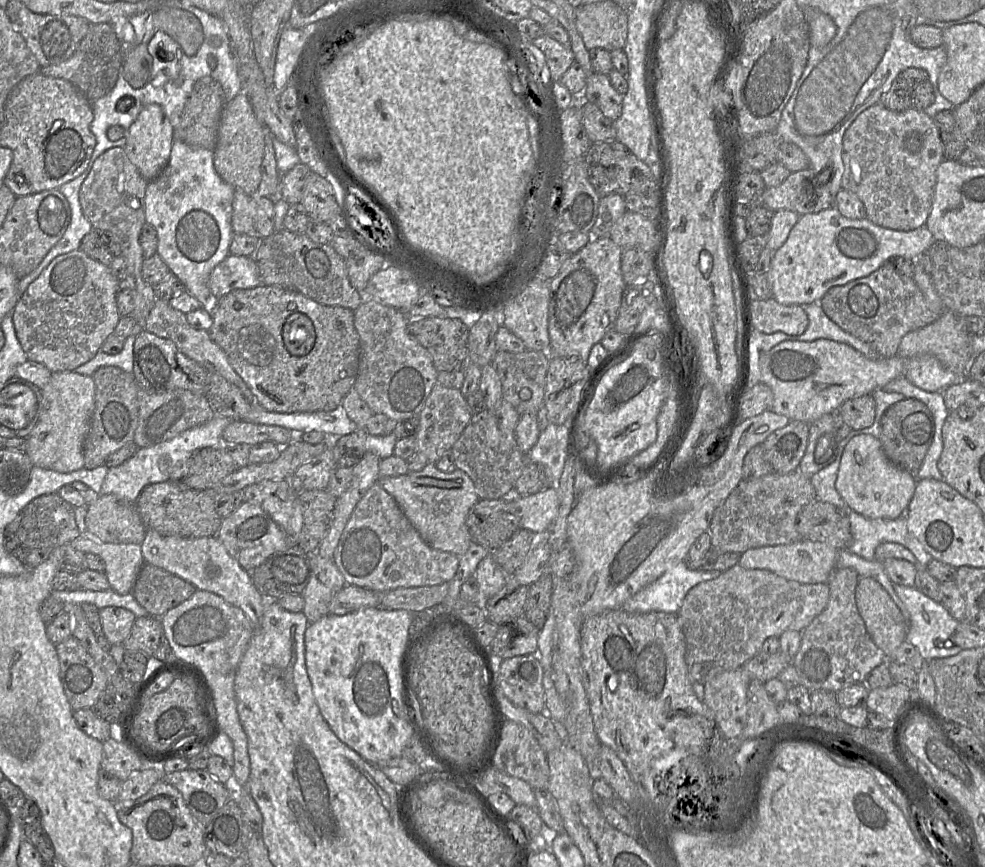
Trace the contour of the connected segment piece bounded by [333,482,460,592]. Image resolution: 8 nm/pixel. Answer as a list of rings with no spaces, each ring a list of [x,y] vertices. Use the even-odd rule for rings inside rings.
[[[377,482],[356,504],[334,551],[333,561],[346,584],[387,592],[449,582],[457,572],[459,557],[425,543],[393,497]]]

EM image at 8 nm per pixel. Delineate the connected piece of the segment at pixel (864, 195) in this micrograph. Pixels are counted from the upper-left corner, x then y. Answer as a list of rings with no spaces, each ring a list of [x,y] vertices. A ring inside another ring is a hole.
[[[879,103],[864,110],[844,134],[842,189],[858,196],[872,223],[910,231],[926,226],[937,168],[943,159],[943,144],[933,117],[914,108],[895,112]]]

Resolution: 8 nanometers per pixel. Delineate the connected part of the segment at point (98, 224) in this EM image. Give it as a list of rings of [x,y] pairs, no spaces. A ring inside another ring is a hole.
[[[123,147],[106,150],[95,160],[88,176],[79,190],[79,202],[92,229],[97,229],[112,236],[121,247],[121,255],[126,259],[125,281],[132,291],[135,308],[131,315],[140,327],[154,307],[157,299],[155,287],[147,283],[141,273],[144,260],[140,245],[140,233],[146,223],[145,192],[148,181],[128,159]]]

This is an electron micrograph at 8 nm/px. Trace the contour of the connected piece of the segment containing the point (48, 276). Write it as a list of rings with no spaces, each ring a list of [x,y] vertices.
[[[74,250],[56,257],[28,286],[11,311],[17,339],[28,360],[46,366],[51,372],[75,371],[90,361],[101,350],[121,319],[116,303],[119,280],[110,267]]]

